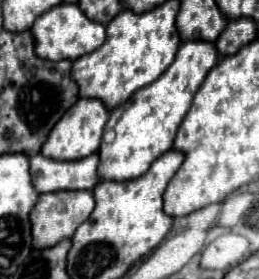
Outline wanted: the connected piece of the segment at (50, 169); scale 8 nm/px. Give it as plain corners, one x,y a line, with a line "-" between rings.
93,153
85,159
77,159
77,161
57,161
57,159
49,159
43,155
33,155
33,185
37,185
39,193
51,193
57,189
93,189
101,177
97,173
99,169
99,155

